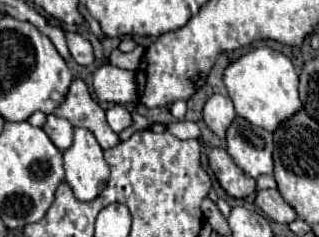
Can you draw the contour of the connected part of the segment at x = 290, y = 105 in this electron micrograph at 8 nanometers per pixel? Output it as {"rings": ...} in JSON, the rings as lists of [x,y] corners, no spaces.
{"rings":[[[268,46],[254,48],[238,60],[230,62],[224,68],[224,86],[234,102],[238,116],[270,132],[274,132],[282,120],[290,118],[302,108],[298,98],[298,74],[294,70],[294,64],[288,56]]]}

